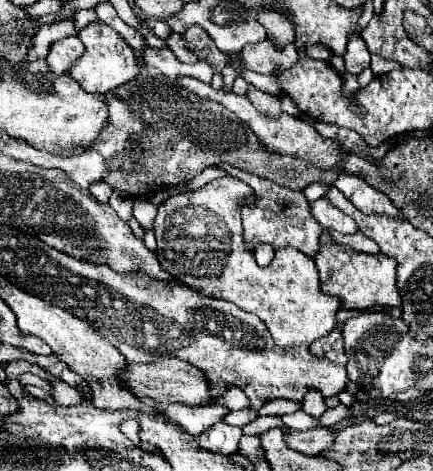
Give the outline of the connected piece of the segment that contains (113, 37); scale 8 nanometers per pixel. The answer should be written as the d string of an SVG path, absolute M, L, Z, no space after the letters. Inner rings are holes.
M94 22L88 24L88 28L78 32L78 38L82 40L82 44L86 46L84 54L70 66L70 74L80 82L80 86L84 88L100 88L100 92L110 92L130 80L134 80L134 76L138 74L138 62L136 62L136 52L104 22Z

